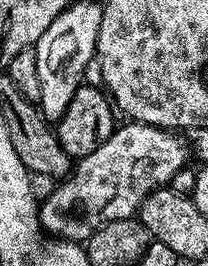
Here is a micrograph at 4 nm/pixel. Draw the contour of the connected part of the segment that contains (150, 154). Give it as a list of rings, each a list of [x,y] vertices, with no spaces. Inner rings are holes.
[[[127,121],[124,124],[124,127],[123,124],[116,126],[115,132],[104,143],[97,145],[93,153],[78,160],[72,166],[70,175],[56,182],[52,192],[39,203],[39,225],[48,236],[62,237],[73,243],[82,244],[90,239],[93,233],[97,233],[97,229],[101,229],[104,223],[132,218],[154,191],[170,184],[177,169],[188,166],[188,144],[180,136],[179,140],[174,130],[134,121]]]

